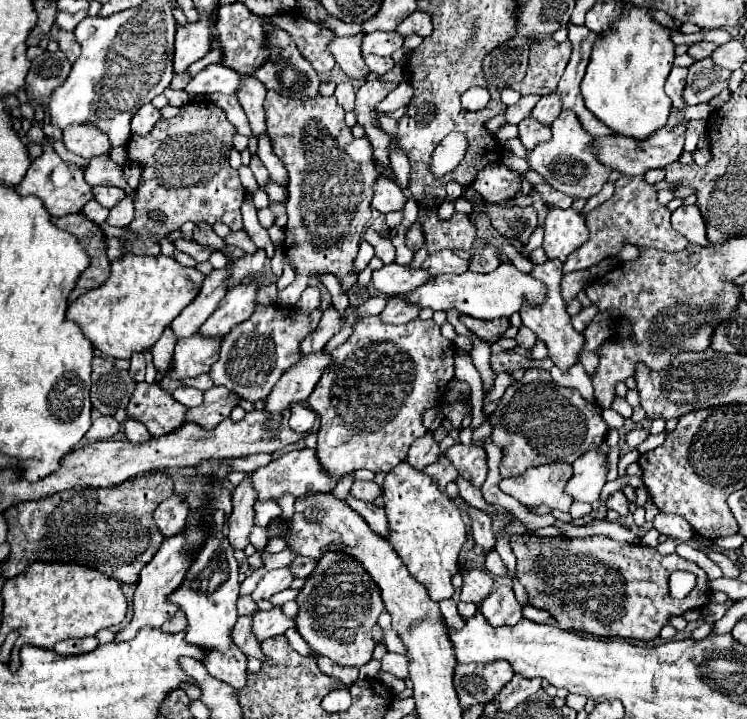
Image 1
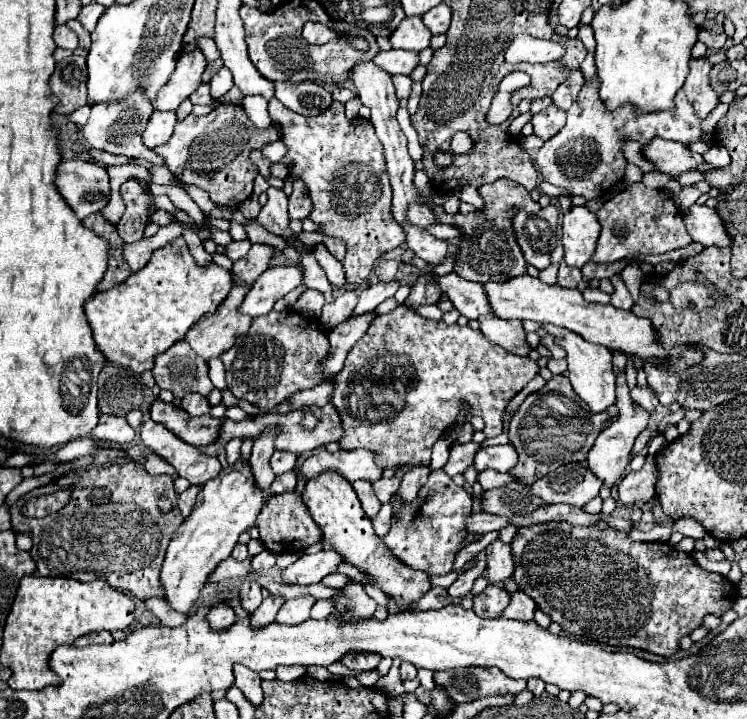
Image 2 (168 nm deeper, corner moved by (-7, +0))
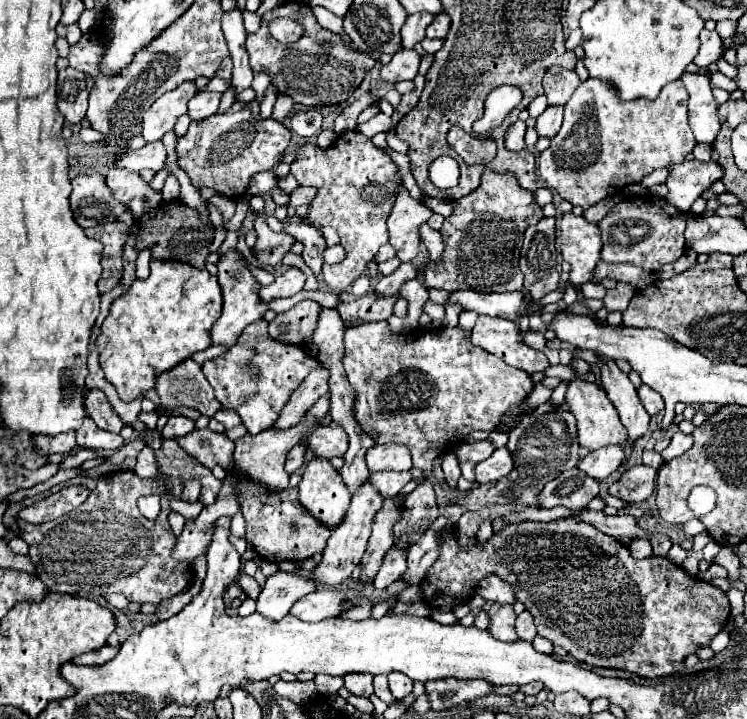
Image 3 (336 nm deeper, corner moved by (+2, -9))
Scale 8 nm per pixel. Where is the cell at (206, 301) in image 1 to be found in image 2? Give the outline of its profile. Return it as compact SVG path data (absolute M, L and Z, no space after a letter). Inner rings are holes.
M252 245L252 249L234 263L232 275L238 281L246 281L252 285L258 275L262 275L270 267L270 259L274 257L274 253L276 251L270 245Z

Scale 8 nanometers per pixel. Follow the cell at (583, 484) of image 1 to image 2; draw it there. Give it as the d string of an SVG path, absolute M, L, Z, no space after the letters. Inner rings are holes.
M624 373L618 375L616 387L618 387L618 389L616 389L616 393L618 393L618 401L616 401L618 419L616 419L608 429L604 429L604 431L600 433L600 437L598 437L596 443L594 443L594 447L588 451L588 459L586 459L590 471L592 471L596 477L600 477L600 479L604 481L604 485L608 485L608 487L616 485L618 479L622 477L622 473L626 471L626 467L628 467L628 463L630 463L632 445L634 445L636 437L646 429L648 417L650 417L650 413L648 413L644 407L636 405L636 401L630 397L630 387L628 387L628 383L626 383L626 375L624 375Z

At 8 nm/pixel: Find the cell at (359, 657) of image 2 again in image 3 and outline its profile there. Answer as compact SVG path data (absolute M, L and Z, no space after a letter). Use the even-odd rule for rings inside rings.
M347 674L343 676L345 688L357 696L369 696L373 692L373 676L371 674Z

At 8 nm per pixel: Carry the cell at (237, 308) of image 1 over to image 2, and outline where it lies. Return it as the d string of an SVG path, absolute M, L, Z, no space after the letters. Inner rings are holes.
M296 265L270 267L252 285L250 293L246 295L244 303L240 305L240 313L246 313L250 317L266 315L272 311L272 307L278 299L282 299L292 289L296 289L300 283L302 283L300 267L296 267Z

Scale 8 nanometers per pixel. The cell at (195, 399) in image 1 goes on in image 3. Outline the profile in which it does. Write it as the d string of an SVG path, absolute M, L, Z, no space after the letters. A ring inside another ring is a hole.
M169 416L161 436L163 438L177 438L177 436L185 436L195 428L195 420L187 418L187 416Z

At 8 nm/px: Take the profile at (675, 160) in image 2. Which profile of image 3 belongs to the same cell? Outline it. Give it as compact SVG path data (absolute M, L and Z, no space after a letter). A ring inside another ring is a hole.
M681 162L669 166L669 176L665 180L665 186L669 188L669 194L665 196L667 202L671 202L681 212L689 212L695 198L701 196L703 190L711 186L711 182L723 178L721 168L717 162Z

